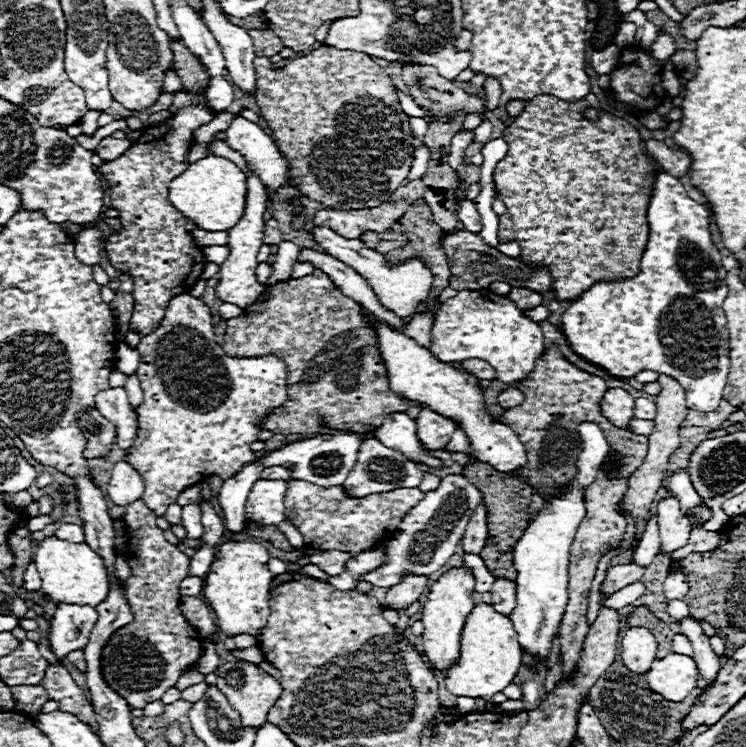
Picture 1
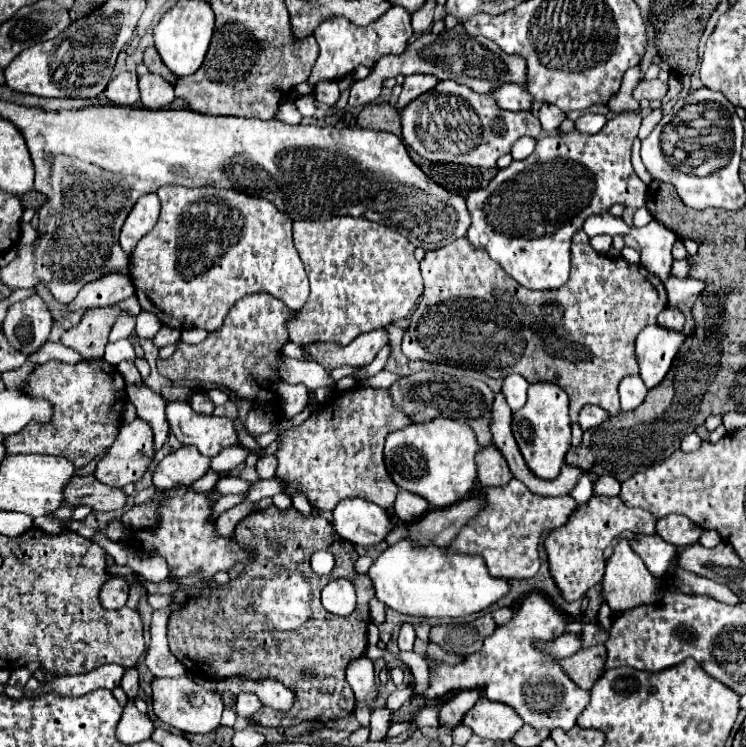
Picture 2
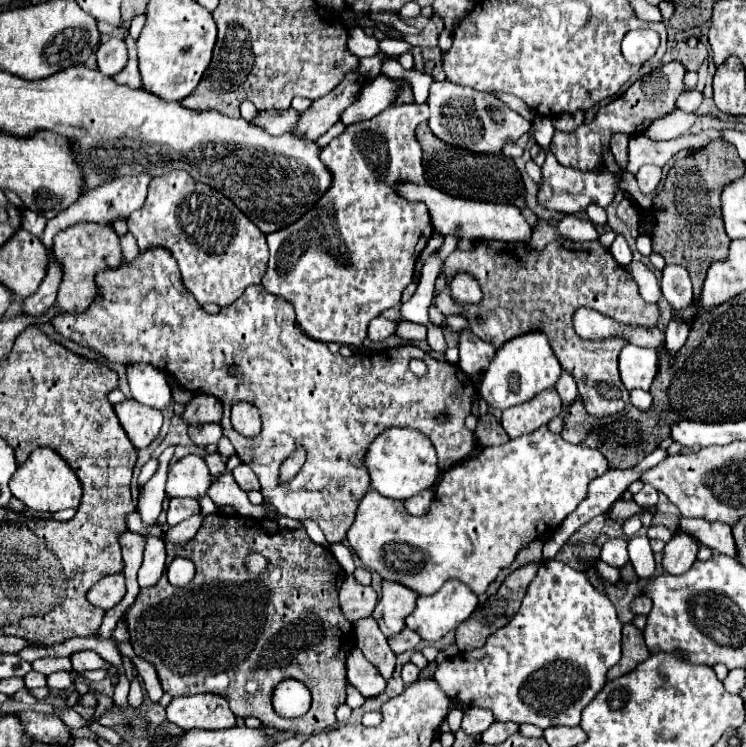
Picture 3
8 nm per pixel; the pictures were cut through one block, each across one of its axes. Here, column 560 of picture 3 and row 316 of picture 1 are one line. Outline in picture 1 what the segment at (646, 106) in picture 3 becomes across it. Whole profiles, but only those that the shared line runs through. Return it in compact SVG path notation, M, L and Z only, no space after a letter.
M204 102L188 106L188 108L180 108L178 112L172 114L170 120L156 124L152 128L146 128L142 132L142 136L138 140L134 140L132 146L120 158L108 160L96 168L108 182L110 206L120 212L118 220L122 224L120 232L112 232L104 240L104 252L110 260L110 264L114 264L114 268L120 274L128 274L134 280L134 290L132 290L134 312L132 312L130 328L134 332L138 332L140 336L146 336L154 328L158 328L164 318L168 302L176 294L190 292L190 288L200 280L200 274L204 272L206 258L202 254L202 248L196 246L192 234L184 228L186 218L182 218L180 212L176 212L176 208L172 208L172 204L168 202L168 184L178 176L178 172L184 172L184 168L188 168L188 152L192 146L194 130L208 124L212 118L214 118L214 112Z

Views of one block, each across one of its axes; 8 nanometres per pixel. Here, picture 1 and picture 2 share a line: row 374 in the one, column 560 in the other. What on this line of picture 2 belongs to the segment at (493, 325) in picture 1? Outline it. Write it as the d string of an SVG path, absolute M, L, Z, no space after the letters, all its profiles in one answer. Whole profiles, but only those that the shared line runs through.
M512 478L510 484L502 488L482 488L488 498L486 508L470 524L466 524L460 534L452 540L450 548L462 554L480 554L486 560L488 570L496 578L532 578L538 568L538 544L544 530L556 530L566 524L570 512L576 508L572 496L544 498L532 494L520 480Z

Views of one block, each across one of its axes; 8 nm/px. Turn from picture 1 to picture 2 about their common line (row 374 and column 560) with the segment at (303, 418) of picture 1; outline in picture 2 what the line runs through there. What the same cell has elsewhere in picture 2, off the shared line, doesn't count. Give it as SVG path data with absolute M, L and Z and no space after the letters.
M584 230L574 234L572 240L572 272L570 272L570 280L558 288L558 290L528 290L524 286L520 286L516 280L512 280L498 262L494 262L492 258L486 256L484 250L476 250L466 238L458 238L452 244L438 248L438 250L430 250L426 252L426 258L420 262L422 268L422 276L424 276L424 294L420 298L420 304L416 306L412 318L410 318L410 326L404 334L402 340L402 352L410 358L410 360L426 360L426 362L434 362L434 364L446 364L446 366L456 366L456 368L470 368L470 370L478 370L490 378L504 378L512 372L522 374L530 384L534 382L552 382L558 384L568 396L570 396L570 420L578 422L578 414L580 408L584 408L586 404L596 404L602 406L604 410L608 410L610 414L618 414L620 412L620 404L618 404L618 382L624 376L630 374L638 374L638 362L636 362L636 352L634 352L634 340L640 334L642 328L646 328L648 324L656 322L656 316L666 308L668 298L666 298L666 288L664 284L652 276L644 266L640 264L628 264L624 258L610 258L606 254L598 254L592 246L590 246L590 238L586 236Z

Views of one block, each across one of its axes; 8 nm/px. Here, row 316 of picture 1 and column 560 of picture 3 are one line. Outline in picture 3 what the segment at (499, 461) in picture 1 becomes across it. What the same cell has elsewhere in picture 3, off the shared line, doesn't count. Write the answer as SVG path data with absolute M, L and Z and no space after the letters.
M530 332L524 336L514 338L512 342L506 342L502 348L498 348L490 368L486 370L482 378L482 396L492 408L510 408L516 404L524 404L530 398L534 398L538 392L554 388L558 378L562 374L562 368L548 344L548 338L538 332Z

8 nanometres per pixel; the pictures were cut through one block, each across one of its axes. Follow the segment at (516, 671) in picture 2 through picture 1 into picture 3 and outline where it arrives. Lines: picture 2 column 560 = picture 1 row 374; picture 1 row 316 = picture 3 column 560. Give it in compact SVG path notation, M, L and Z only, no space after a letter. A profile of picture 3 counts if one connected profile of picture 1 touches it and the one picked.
M544 560L512 620L504 628L498 628L482 648L458 652L440 662L434 680L450 700L488 708L500 722L528 722L540 728L578 726L582 710L604 688L608 668L620 660L620 632L622 624L616 616L614 604L604 592L590 584L584 572L558 560Z

